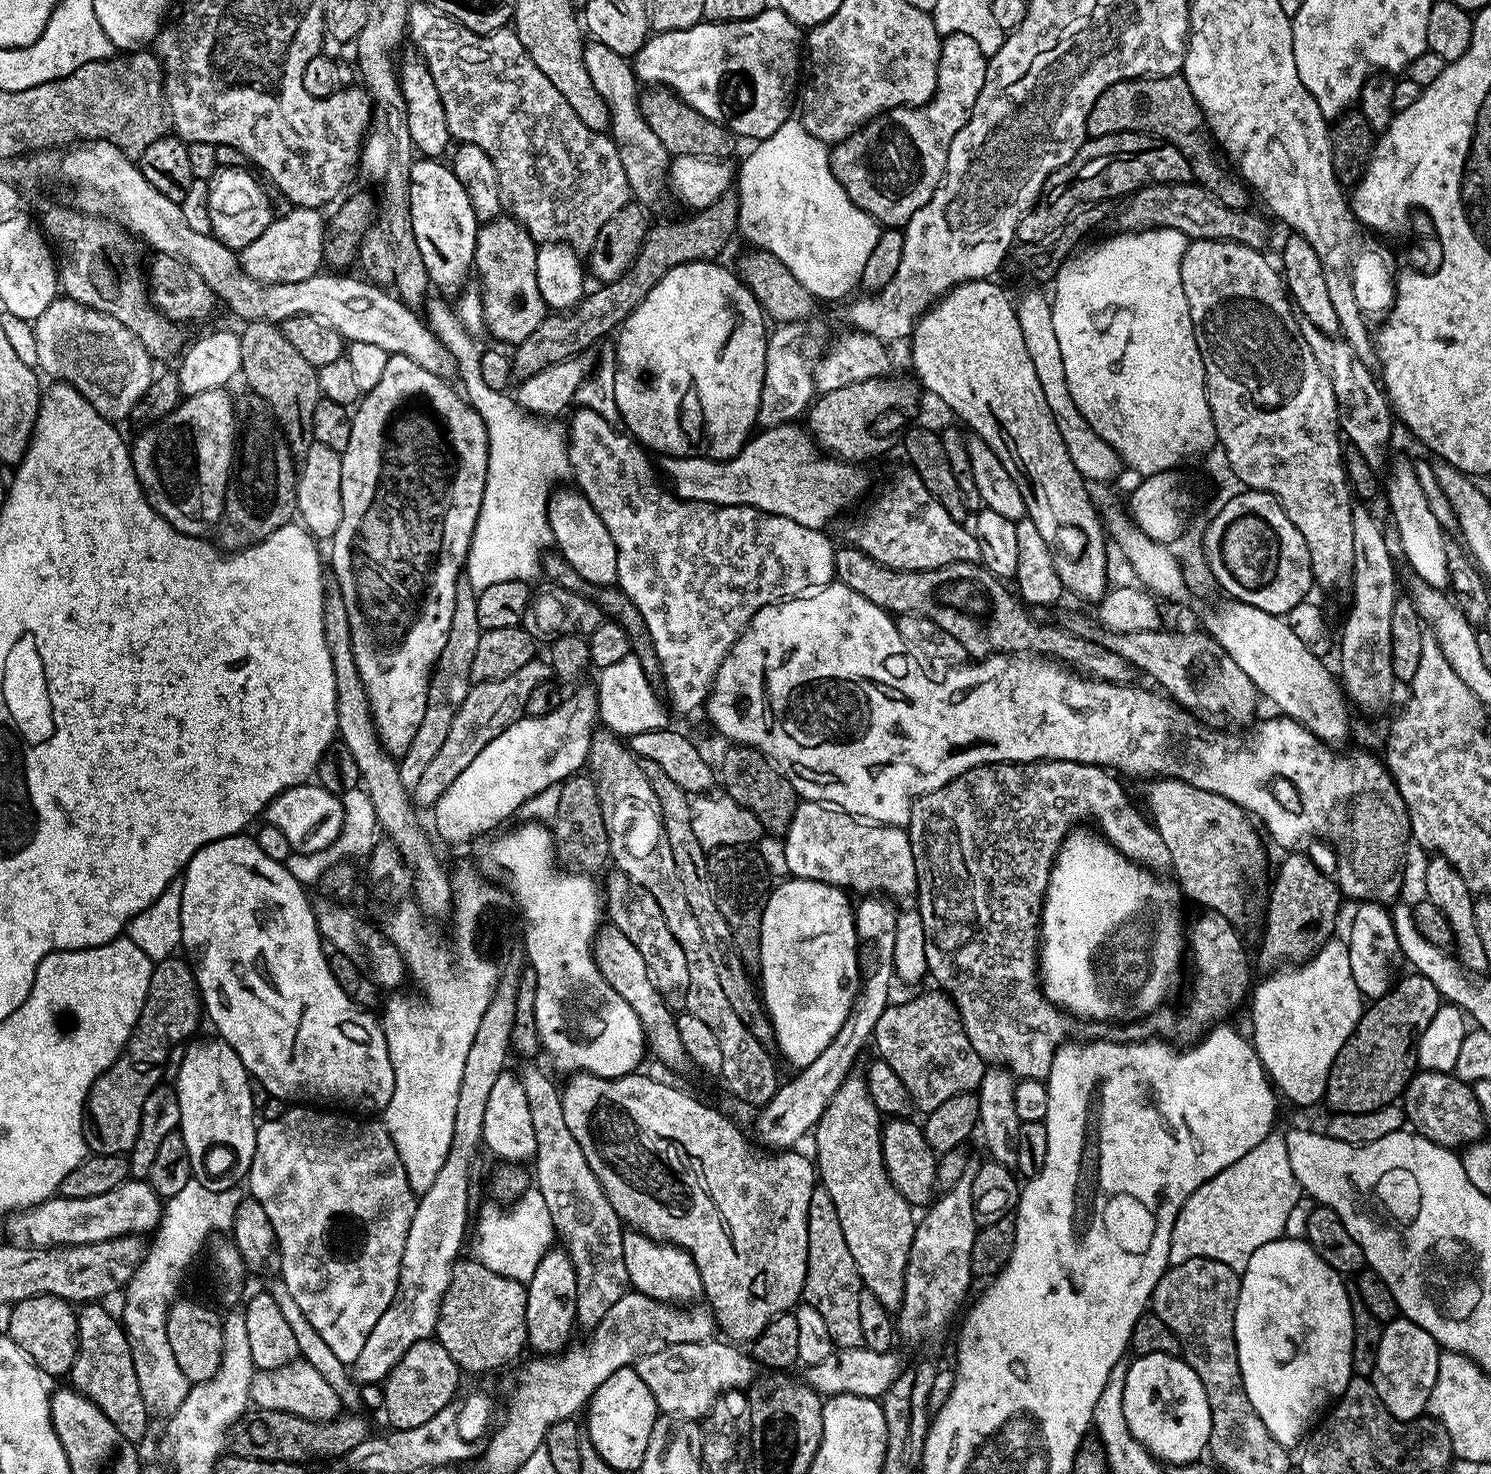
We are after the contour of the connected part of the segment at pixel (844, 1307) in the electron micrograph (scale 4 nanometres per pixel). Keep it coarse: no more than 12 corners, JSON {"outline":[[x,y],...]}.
{"outline":[[810,1194],[803,1303],[863,1348],[858,1266],[834,1198]]}

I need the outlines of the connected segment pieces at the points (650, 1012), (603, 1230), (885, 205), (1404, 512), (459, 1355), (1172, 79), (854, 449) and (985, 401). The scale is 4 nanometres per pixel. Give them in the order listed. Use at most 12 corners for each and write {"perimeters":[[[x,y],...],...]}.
{"perimeters":[[[604,922],[592,939],[602,978],[634,1006],[647,1051],[687,1065],[676,1016],[638,946]],[[532,1062],[518,1075],[537,1143],[534,1188],[574,1262],[576,1324],[630,1285],[625,1229]],[[943,37],[930,102],[831,149],[834,178],[884,228],[944,177],[989,57]],[[1413,461],[1386,480],[1400,546],[1423,583],[1449,587],[1446,529]],[[457,1259],[435,1339],[465,1373],[528,1342],[527,1287]],[[1183,75],[1112,84],[1089,137],[1146,132],[1182,150],[1193,181],[1230,210],[1249,185],[1212,149]],[[911,379],[817,395],[806,428],[825,453],[865,462],[920,404]],[[989,278],[917,320],[915,379],[998,454],[1065,589],[1106,528]]]}

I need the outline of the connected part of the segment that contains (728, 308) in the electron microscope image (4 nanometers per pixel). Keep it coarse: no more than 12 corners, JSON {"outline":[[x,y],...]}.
{"outline":[[720,262],[624,320],[614,402],[645,449],[737,456],[770,328]]}

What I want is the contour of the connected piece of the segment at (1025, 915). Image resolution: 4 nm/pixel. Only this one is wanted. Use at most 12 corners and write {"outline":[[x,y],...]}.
{"outline":[[983,764],[906,831],[929,977],[974,1050],[1047,1081],[1040,915],[1083,816],[1149,869],[1099,764]]}

